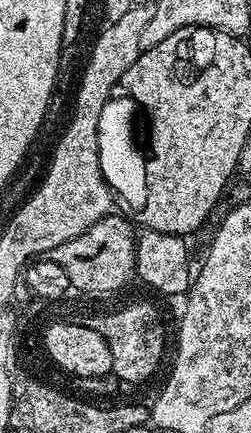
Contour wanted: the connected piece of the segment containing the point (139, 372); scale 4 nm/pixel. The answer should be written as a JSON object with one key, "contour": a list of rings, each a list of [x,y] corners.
{"contour":[[[136,302],[133,306],[124,306],[113,314],[96,314],[88,318],[86,325],[94,328],[106,344],[110,344],[110,360],[112,361],[112,374],[120,377],[124,382],[144,382],[156,374],[160,361],[164,358],[164,326],[160,323],[160,314],[148,302]]]}

